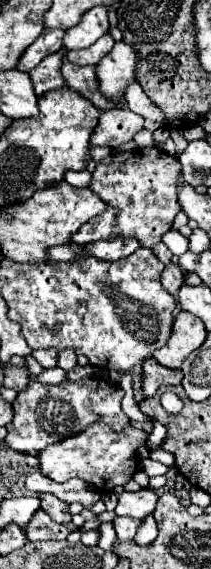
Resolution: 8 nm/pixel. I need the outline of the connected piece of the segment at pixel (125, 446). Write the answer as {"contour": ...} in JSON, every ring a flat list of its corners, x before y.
{"contour":[[98,421,88,425,78,435,64,439,60,443,48,445,40,451,40,471,52,481,68,481,78,477,88,485,98,487,98,491,112,491,114,487,126,485,138,471,138,449,148,441,148,433,128,425,124,431,114,431,106,423]]}

